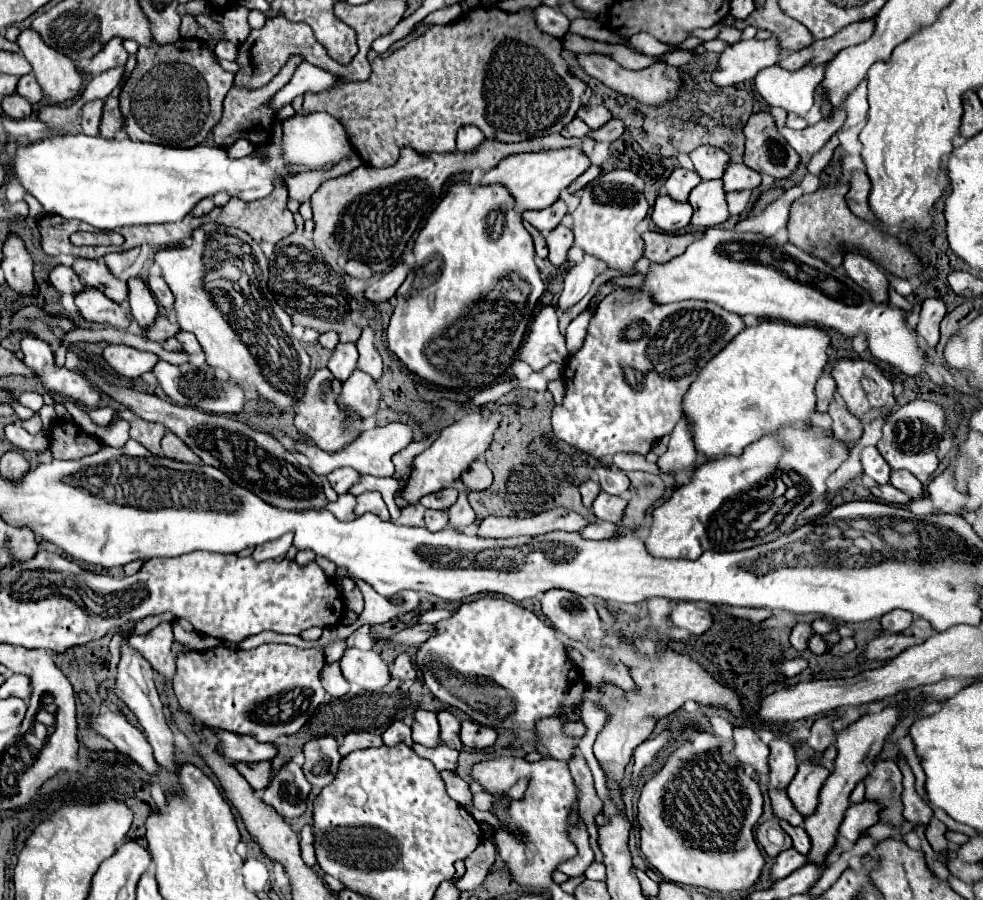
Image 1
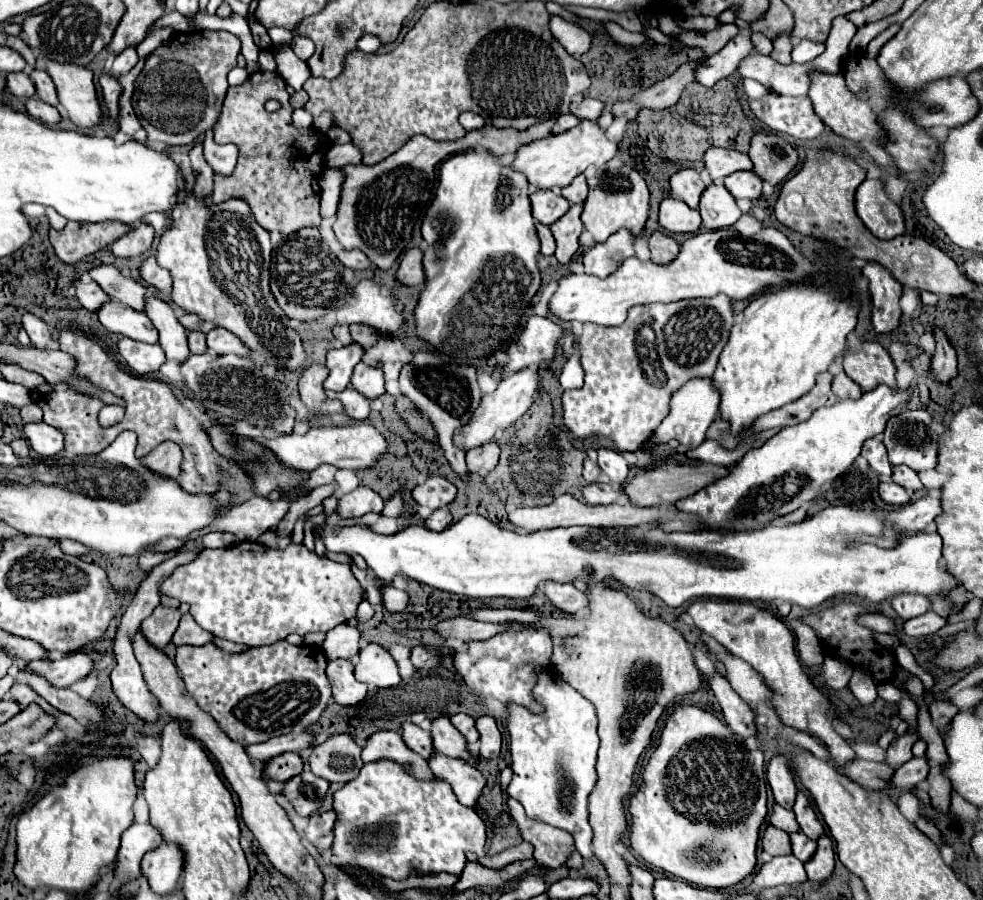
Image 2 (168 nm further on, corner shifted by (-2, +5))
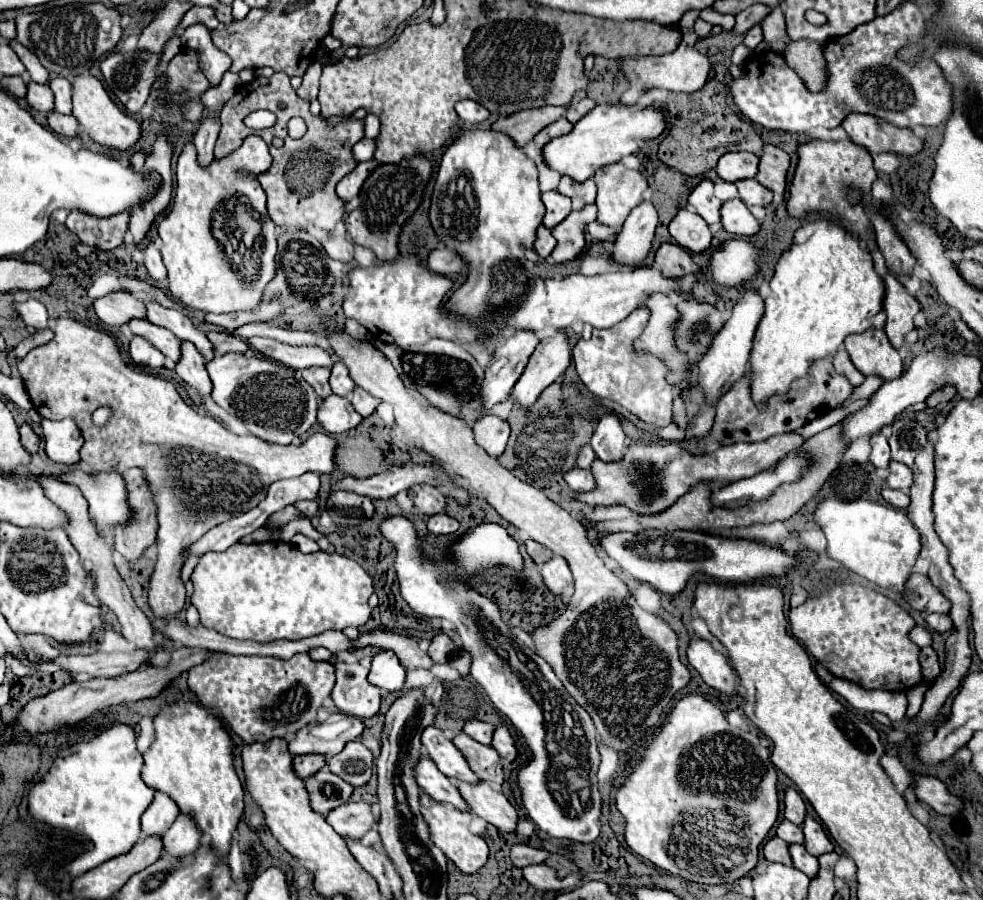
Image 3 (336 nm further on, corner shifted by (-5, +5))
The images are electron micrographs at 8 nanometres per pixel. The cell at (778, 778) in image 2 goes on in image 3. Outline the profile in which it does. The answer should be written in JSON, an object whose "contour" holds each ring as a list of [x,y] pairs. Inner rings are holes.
{"contour":[[[785,787],[785,795],[783,795],[783,803],[785,803],[785,809],[783,809],[783,815],[785,819],[801,825],[803,819],[805,819],[805,803],[801,799],[801,795],[791,789],[791,787]]]}

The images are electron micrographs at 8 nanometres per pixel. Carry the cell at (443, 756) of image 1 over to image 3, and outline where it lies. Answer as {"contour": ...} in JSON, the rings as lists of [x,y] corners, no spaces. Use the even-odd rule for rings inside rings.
{"contour":[[[457,781],[457,789],[475,815],[499,827],[499,831],[505,831],[505,833],[515,831],[519,815],[501,791],[491,789],[487,781],[479,781],[479,783]]]}

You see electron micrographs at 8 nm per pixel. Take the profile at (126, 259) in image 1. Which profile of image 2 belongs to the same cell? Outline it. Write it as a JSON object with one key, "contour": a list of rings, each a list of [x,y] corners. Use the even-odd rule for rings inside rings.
{"contour":[[[142,219],[134,231],[130,231],[128,235],[122,235],[114,245],[112,245],[112,253],[116,257],[136,257],[140,253],[146,253],[152,245],[154,239],[154,227],[150,221]]]}

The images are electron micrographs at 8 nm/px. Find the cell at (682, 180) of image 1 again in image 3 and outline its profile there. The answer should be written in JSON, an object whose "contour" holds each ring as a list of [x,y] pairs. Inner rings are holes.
{"contour":[[[703,177],[697,187],[691,191],[687,203],[709,223],[709,225],[717,225],[719,223],[719,207],[721,201],[713,195],[713,183],[711,179]]]}

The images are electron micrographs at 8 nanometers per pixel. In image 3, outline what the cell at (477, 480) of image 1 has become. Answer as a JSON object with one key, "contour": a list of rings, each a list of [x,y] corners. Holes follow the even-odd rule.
{"contour":[[[483,415],[483,419],[473,425],[473,433],[475,443],[479,443],[481,449],[485,449],[491,457],[499,457],[509,439],[509,425],[495,415]]]}

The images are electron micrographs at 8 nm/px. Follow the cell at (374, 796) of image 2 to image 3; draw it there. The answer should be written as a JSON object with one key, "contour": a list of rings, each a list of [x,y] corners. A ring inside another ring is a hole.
{"contour":[[[421,801],[421,815],[423,815],[423,819],[425,819],[427,827],[429,827],[433,845],[439,847],[445,853],[445,857],[457,865],[459,871],[477,873],[485,865],[487,855],[489,855],[487,843],[485,843],[485,839],[481,835],[475,835],[475,833],[469,831],[469,823],[475,819],[473,813],[459,811],[455,807],[449,807],[449,805],[437,803],[437,801],[429,801],[429,805],[425,805]]]}

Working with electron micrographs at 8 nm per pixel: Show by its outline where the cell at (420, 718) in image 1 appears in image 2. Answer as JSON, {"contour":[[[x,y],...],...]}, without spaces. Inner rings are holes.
{"contour":[[[448,717],[434,719],[430,733],[432,733],[434,747],[438,753],[444,753],[454,759],[464,759],[464,763],[474,765],[474,767],[478,765],[476,757],[472,757],[468,751],[468,743],[466,743],[464,735],[460,735],[460,731],[456,731],[456,727],[452,727]]]}

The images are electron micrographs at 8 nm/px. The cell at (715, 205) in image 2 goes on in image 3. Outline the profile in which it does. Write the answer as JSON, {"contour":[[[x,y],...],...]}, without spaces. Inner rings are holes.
{"contour":[[[731,199],[721,205],[721,225],[733,235],[755,235],[759,231],[759,221],[751,215],[741,199]]]}

